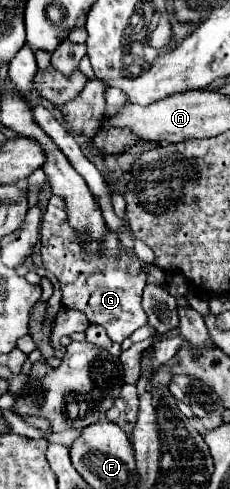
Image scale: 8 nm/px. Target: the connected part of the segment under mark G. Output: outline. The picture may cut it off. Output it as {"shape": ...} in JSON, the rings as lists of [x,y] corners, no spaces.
{"shape":[[[52,195],[40,223],[40,245],[42,245],[40,255],[46,271],[52,273],[60,283],[64,307],[82,311],[90,323],[102,325],[108,337],[116,343],[122,343],[138,327],[148,323],[146,313],[140,305],[142,289],[146,285],[144,263],[140,263],[138,259],[134,259],[134,255],[124,251],[114,231],[106,233],[106,239],[102,241],[104,249],[100,257],[98,253],[90,255],[82,247],[82,241],[74,233],[72,225],[68,223],[64,199]]]}

